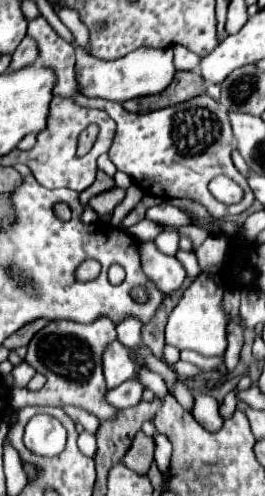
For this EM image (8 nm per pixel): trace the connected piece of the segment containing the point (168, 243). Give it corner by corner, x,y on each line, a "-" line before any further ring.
163,231
153,243
159,247
159,251
163,251
165,255
175,255
177,251
177,241
179,241
179,235
175,231

